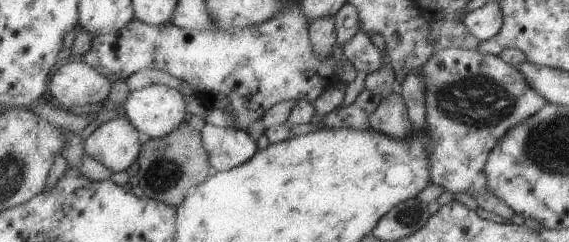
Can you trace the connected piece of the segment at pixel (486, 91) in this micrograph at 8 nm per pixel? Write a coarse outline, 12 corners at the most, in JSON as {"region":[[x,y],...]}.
{"region":[[498,55],[421,66],[429,182],[500,221],[488,153],[547,100]]}

